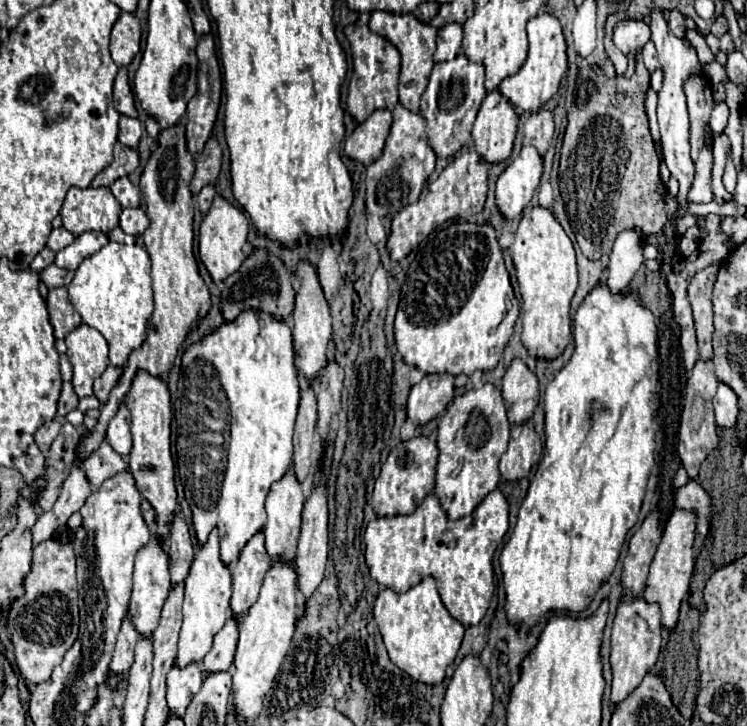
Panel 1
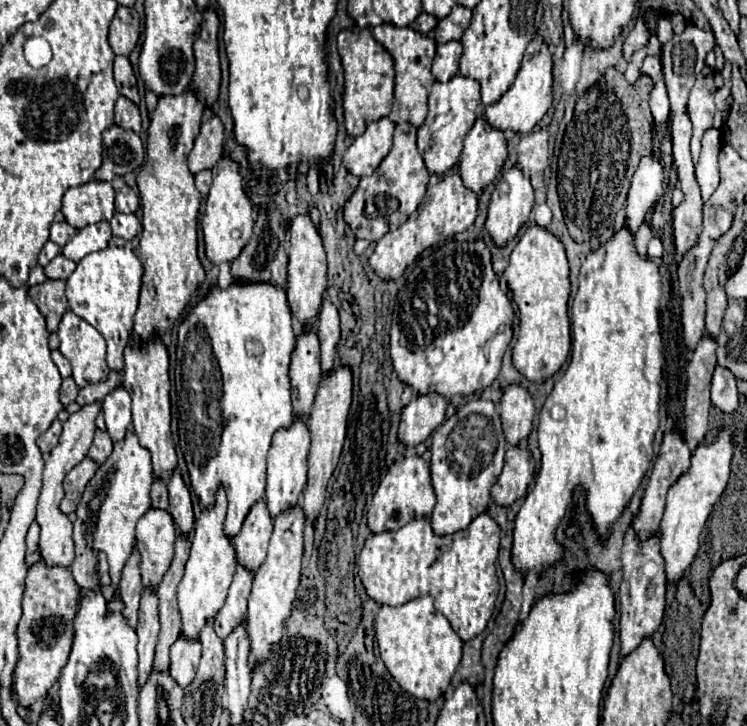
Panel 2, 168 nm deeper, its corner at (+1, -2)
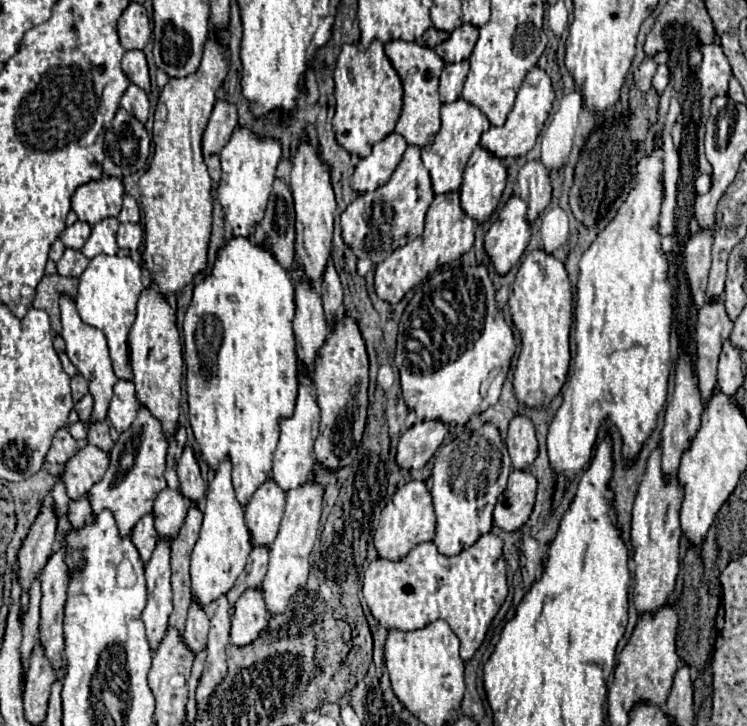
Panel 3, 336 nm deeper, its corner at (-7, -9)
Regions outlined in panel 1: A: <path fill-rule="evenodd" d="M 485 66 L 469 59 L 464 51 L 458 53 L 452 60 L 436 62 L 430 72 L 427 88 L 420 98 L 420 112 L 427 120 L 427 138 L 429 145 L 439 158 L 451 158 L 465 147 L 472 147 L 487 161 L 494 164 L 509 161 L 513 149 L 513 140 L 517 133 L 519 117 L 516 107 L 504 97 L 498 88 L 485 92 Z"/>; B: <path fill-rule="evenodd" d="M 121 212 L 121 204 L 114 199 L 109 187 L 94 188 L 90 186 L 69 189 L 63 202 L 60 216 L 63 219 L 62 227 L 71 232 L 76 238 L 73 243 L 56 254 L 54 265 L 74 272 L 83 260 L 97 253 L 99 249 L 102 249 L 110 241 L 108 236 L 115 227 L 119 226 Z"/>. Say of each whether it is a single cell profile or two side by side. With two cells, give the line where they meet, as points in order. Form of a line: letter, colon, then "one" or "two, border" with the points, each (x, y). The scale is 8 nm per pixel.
A: two, border (485, 92), (470, 133), (472, 145)
B: two, border (108, 235), (96, 230), (86, 230), (76, 236)

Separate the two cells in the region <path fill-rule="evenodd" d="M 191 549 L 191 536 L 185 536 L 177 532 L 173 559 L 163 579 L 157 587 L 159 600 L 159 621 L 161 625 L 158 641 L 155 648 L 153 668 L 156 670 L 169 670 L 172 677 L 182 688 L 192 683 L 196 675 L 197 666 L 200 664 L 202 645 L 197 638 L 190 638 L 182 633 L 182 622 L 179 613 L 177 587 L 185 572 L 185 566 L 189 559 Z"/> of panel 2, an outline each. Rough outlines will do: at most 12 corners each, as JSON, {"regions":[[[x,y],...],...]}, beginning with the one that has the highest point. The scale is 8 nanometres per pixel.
{"regions":[[[177,532],[172,562],[157,587],[161,629],[153,668],[169,670],[182,633],[177,587],[191,536]],[[181,633],[170,648],[169,673],[182,688],[200,664],[201,642]]]}

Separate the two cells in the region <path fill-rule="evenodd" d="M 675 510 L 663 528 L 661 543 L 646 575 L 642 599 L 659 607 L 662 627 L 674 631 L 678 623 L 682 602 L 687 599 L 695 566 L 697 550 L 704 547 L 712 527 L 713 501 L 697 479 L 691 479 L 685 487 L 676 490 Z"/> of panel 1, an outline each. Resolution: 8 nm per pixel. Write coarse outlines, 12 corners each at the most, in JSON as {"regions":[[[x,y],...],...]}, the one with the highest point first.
{"regions":[[[697,479],[676,490],[674,505],[696,518],[694,548],[704,547],[713,501]],[[675,508],[663,528],[642,599],[669,632],[687,599],[696,518]]]}

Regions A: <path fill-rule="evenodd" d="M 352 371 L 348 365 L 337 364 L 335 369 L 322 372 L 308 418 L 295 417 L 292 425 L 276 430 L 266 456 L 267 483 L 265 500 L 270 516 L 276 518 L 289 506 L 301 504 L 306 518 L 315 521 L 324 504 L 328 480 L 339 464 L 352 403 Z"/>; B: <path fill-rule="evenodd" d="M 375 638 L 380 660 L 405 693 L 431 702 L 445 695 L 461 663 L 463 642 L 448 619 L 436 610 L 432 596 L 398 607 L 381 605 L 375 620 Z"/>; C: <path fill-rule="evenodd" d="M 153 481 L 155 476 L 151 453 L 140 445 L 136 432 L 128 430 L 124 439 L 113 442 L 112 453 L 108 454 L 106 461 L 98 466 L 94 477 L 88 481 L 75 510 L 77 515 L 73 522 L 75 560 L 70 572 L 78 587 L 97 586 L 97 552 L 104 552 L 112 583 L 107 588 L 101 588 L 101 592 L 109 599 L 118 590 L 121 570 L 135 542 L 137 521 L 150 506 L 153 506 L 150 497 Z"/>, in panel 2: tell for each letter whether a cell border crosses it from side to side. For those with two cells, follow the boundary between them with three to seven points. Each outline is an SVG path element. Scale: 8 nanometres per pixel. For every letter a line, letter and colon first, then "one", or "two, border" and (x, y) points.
A: two, border (306, 419), (310, 443), (306, 457), (306, 485), (300, 502)
B: one
C: one

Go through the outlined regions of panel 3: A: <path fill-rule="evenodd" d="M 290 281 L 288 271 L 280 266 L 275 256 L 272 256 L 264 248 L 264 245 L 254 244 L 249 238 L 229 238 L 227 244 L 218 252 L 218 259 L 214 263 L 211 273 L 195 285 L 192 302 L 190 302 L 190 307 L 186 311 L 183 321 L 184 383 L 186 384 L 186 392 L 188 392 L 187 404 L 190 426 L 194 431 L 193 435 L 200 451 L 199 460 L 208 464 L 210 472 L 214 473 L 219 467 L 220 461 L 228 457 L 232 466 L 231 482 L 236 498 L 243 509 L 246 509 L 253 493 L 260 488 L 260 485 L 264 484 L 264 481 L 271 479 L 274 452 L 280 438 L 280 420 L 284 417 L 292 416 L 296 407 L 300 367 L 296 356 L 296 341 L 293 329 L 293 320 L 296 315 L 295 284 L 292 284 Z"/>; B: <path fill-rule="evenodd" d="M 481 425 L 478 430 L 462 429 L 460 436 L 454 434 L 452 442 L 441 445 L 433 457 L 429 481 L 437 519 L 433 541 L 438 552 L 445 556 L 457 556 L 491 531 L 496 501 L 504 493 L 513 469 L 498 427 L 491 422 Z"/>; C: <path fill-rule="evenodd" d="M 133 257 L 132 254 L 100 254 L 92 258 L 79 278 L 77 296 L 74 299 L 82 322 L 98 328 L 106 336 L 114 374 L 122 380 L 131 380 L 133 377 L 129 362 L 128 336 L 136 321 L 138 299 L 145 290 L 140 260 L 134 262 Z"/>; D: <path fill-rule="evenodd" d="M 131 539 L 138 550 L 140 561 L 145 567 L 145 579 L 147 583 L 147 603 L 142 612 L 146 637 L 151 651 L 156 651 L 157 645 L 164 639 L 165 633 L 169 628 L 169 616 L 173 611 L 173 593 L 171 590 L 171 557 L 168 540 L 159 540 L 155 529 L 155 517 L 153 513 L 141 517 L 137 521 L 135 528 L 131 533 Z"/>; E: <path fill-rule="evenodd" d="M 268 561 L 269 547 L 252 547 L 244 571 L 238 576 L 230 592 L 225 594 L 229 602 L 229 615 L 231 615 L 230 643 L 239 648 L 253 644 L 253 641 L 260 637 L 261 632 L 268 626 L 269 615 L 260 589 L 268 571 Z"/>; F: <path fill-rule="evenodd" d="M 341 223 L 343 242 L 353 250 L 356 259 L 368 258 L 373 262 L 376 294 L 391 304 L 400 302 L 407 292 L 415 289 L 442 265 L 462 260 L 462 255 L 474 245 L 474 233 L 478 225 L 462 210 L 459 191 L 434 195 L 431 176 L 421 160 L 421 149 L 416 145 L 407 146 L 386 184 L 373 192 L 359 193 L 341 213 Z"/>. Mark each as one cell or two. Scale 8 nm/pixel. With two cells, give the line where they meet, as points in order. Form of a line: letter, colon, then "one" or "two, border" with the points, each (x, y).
A: one
B: one
C: one
D: two, border (159, 540), (155, 544), (155, 548), (145, 567)
E: two, border (259, 589), (249, 588), (235, 602), (232, 615)
F: two, border (435, 195), (425, 214), (421, 233), (394, 249), (375, 265)

